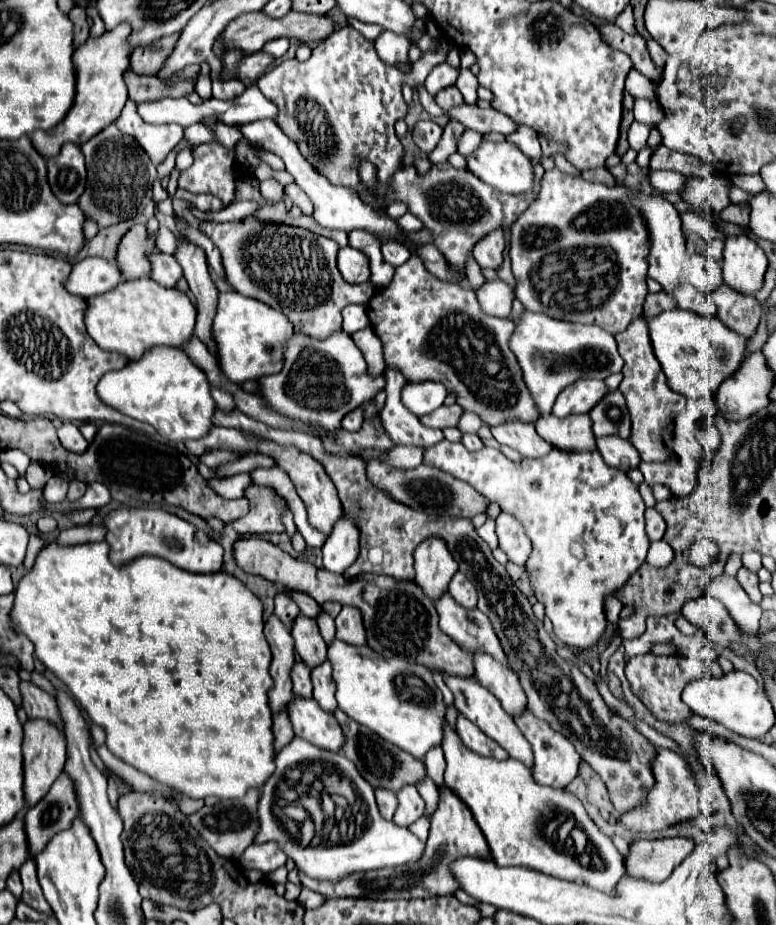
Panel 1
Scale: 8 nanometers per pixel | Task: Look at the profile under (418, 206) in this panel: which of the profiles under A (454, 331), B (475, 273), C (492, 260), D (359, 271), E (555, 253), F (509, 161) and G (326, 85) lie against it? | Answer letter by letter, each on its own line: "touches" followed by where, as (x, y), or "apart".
A: touches (457, 283)
B: touches (465, 268)
C: touches (484, 237)
D: apart
E: touches (532, 201)
F: touches (497, 188)
G: touches (377, 177)

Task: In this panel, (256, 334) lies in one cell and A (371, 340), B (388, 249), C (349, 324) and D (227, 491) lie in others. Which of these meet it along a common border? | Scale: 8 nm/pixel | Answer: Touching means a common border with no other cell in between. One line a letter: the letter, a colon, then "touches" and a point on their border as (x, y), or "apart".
A: apart
B: apart
C: apart
D: apart

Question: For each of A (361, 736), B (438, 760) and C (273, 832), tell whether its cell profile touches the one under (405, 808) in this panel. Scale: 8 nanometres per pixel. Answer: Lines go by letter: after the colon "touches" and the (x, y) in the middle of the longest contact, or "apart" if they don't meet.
A: touches (405, 785)
B: apart
C: touches (398, 825)

